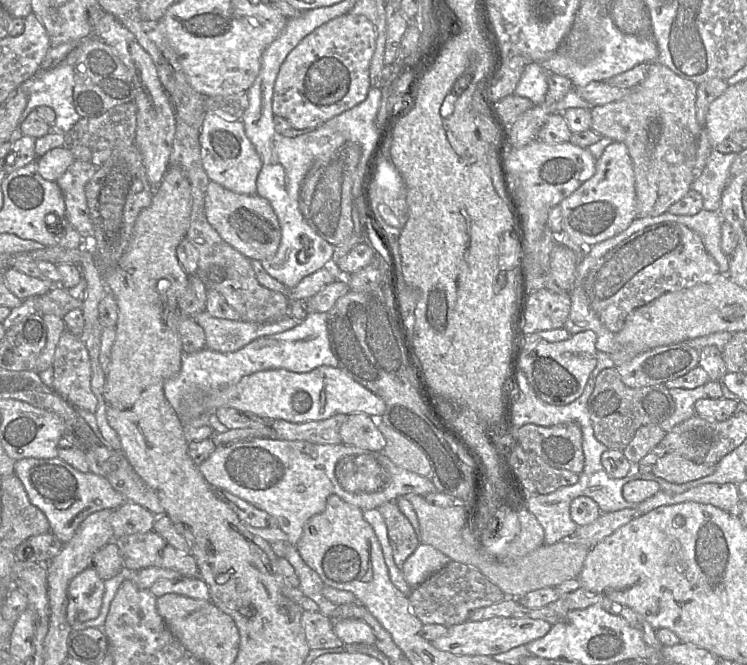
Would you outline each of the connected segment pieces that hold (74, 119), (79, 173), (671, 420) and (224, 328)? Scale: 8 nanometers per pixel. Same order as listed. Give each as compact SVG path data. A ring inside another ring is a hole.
M62 61L49 70L39 70L19 88L28 95L21 122L39 106L49 106L54 110L56 119L52 127L64 134L81 119L74 107L74 69L69 63Z
M76 159L55 181L64 198L65 218L77 230L82 240L92 240L93 237L85 186L96 170L93 163Z
M704 386L694 389L673 388L669 389L669 392L675 402L675 411L659 425L666 433L670 432L676 425L696 415L695 403L697 400L708 398Z
M206 310L194 315L193 319L204 330L205 348L222 353L237 351L259 337L284 332L301 322L291 315L286 315L276 322L257 324L215 318Z

